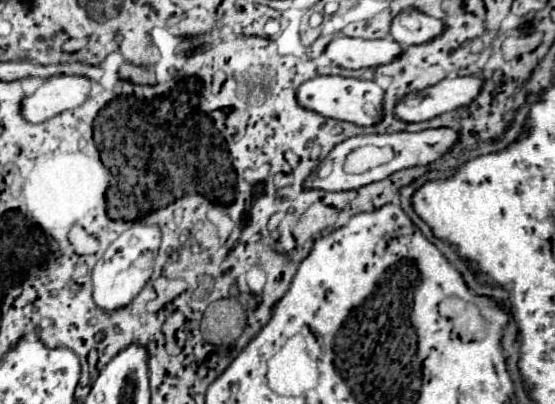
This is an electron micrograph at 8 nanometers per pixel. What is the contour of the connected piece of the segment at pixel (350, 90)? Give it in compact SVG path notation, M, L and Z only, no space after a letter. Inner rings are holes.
M318 76L300 84L296 100L302 108L318 112L320 116L354 122L358 126L372 126L382 118L382 88L374 80L358 80L344 76Z

